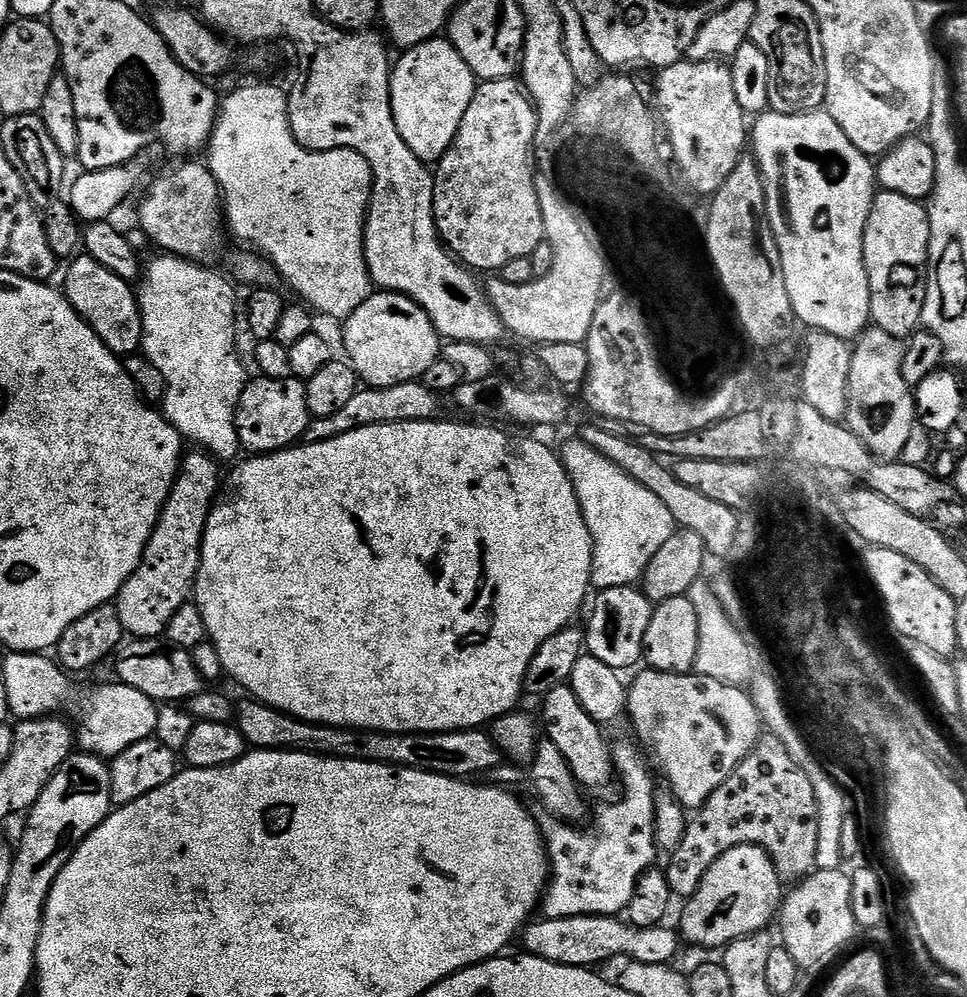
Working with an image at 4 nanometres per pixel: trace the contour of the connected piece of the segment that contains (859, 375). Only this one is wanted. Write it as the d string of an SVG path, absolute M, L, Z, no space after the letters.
M872 326L855 341L852 350L852 361L850 362L847 427L852 429L853 434L875 456L889 462L901 457L907 438L910 436L911 428L917 423L913 389L906 382L906 378L902 378L904 345L905 341L901 337L886 334L886 330Z

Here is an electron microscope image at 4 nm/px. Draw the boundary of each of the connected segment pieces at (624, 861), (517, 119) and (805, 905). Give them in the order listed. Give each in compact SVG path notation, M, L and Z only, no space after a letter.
M616 748L614 752L619 783L622 785L622 795L615 802L605 803L600 809L595 809L596 825L592 832L583 832L580 826L556 826L560 828L547 829L546 847L550 865L548 887L542 897L543 919L557 920L571 916L611 916L619 917L627 913L628 904L634 896L635 887L644 872L647 872L657 862L658 847L655 840L655 796L652 788L652 776L648 773L648 764L640 757L636 748Z
M519 79L485 80L477 83L474 98L462 118L462 126L458 126L458 134L454 138L450 150L446 150L444 157L435 165L434 202L432 203L432 209L434 210L434 218L436 219L436 230L440 234L440 239L444 241L445 249L447 249L460 264L475 270L477 273L499 273L500 268L506 266L506 262L514 262L514 258L526 258L527 256L531 256L532 251L534 251L539 244L545 243L546 229L542 222L542 206L538 202L538 194L536 193L536 172L534 171L534 167L532 168L532 148L535 149L537 147L537 119L538 113L536 105L529 100L528 94L524 91Z
M819 870L810 876L805 876L803 880L795 885L792 893L785 895L782 900L782 907L778 912L778 924L780 920L780 932L784 935L782 944L788 948L797 964L799 971L820 972L823 968L828 968L836 960L836 951L844 948L852 940L852 935L858 932L856 919L850 906L850 886L852 885L851 875L844 870L835 872L821 872Z

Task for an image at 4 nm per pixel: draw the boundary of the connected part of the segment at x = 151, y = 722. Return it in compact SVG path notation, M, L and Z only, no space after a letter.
M119 682L100 684L92 688L80 700L80 709L76 716L80 719L80 728L75 729L74 736L85 753L101 758L114 758L122 750L130 750L134 742L151 740L156 735L158 714L157 701L146 698L138 690Z

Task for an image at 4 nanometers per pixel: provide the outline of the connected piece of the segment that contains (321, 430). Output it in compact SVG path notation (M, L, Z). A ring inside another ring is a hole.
M411 380L398 386L386 386L385 388L361 387L335 414L326 418L312 418L308 421L306 433L307 443L326 442L330 438L338 438L342 434L350 434L350 430L358 430L366 426L378 426L379 424L397 424L398 422L422 422L434 420L441 415L441 397L435 396L422 382Z

